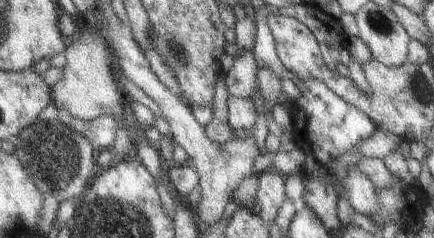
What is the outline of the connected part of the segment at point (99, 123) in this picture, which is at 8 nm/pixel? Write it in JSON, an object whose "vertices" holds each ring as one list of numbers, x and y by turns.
{"vertices":[[58,108,57,111,57,120,60,120,64,126,72,128,74,132,86,136,86,140,90,142,96,153,100,150,111,150,116,136,116,124,112,117,104,114,93,120,84,121,70,116,64,108]]}

